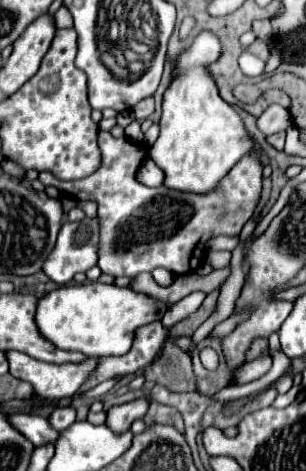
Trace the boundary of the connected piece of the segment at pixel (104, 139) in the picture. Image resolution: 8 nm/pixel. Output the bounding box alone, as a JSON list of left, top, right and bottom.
[39,132,263,276]

